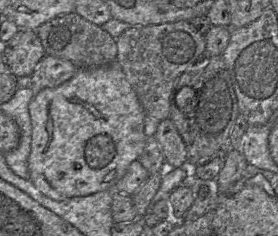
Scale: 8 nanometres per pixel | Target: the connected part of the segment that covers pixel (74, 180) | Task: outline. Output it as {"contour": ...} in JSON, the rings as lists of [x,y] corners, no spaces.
{"contour":[[[116,60],[105,66],[77,69],[75,75],[63,84],[35,93],[28,109],[31,122],[29,180],[53,200],[111,189],[125,175],[129,165],[138,160],[147,140],[145,111]]]}

